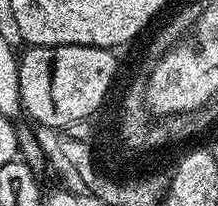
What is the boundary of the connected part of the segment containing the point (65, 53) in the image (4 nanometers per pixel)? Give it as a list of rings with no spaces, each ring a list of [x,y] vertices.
[[[60,45],[59,47],[27,46],[18,60],[18,80],[22,111],[35,119],[35,124],[61,129],[70,121],[96,116],[114,83],[118,59],[108,47]]]

